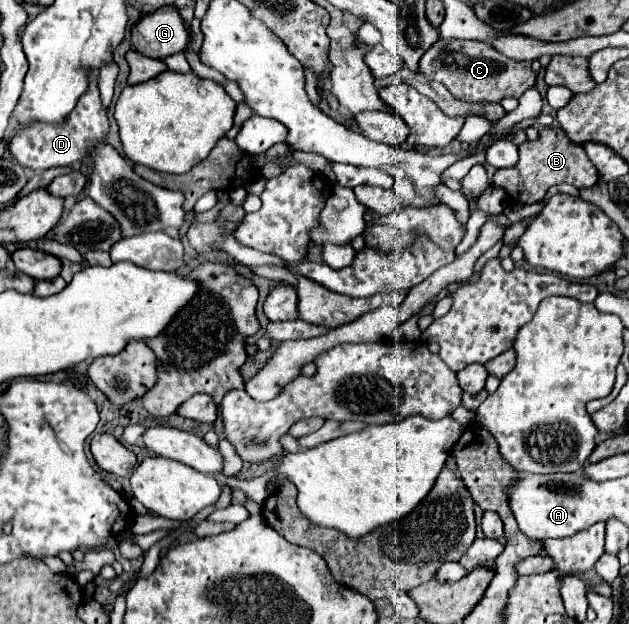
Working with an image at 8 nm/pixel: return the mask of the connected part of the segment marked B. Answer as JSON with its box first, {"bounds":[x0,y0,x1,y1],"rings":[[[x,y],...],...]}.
{"bounds":[494,128,598,204],"rings":[[[542,128],[538,140],[534,140],[534,142],[526,140],[524,144],[518,146],[518,152],[520,152],[520,158],[518,158],[516,166],[496,170],[494,186],[504,188],[508,198],[512,198],[512,192],[514,192],[516,202],[520,202],[520,204],[540,202],[546,196],[548,188],[554,184],[560,184],[560,182],[570,182],[578,190],[590,188],[598,182],[598,172],[596,172],[594,164],[590,162],[590,158],[586,156],[584,148],[570,142],[568,136],[562,132],[562,128]]]}

